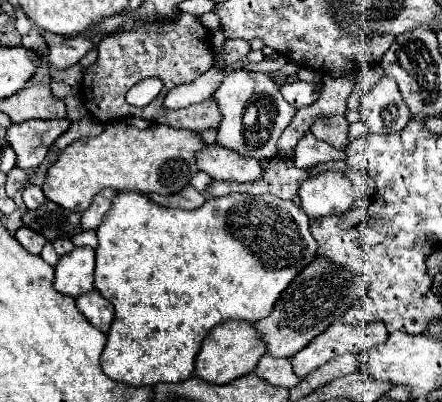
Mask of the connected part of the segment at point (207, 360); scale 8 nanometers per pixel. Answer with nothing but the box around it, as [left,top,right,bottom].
[194,321,266,385]

